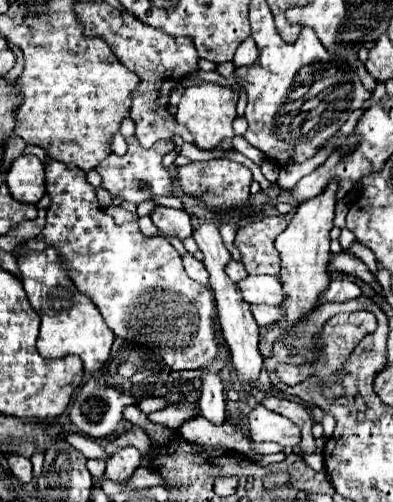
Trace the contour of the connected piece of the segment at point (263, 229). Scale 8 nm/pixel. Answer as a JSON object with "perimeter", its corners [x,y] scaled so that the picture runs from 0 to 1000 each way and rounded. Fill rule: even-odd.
{"perimeter":[[[720,428],[674,432],[654,444],[634,444],[603,460],[598,488],[613,500],[613,524],[634,548],[705,548],[710,508],[700,496],[700,472],[733,444]]]}

